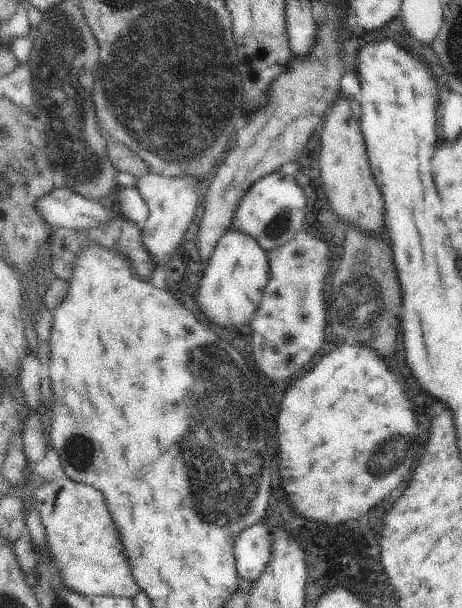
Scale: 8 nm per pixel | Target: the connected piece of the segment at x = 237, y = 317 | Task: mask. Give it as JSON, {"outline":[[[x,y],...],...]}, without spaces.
{"outline":[[[233,227],[224,235],[216,248],[214,256],[208,263],[204,276],[200,281],[200,307],[204,315],[212,319],[212,323],[222,327],[236,327],[246,325],[246,331],[250,323],[254,321],[256,313],[264,303],[266,288],[272,279],[271,255],[267,249],[245,231],[236,231]]]}

